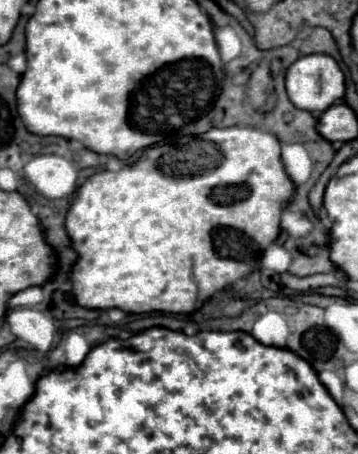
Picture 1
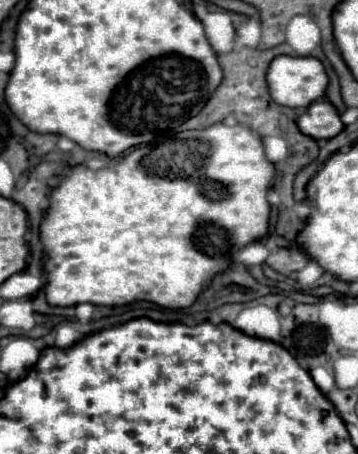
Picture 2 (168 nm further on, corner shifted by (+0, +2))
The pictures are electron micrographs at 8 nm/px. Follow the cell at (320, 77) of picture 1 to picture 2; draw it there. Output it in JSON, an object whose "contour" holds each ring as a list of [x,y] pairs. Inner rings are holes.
{"contour":[[[278,55],[268,69],[268,89],[272,99],[278,105],[286,105],[292,109],[306,109],[314,101],[326,97],[328,89],[328,75],[320,59],[316,57],[288,57],[288,55]]]}

